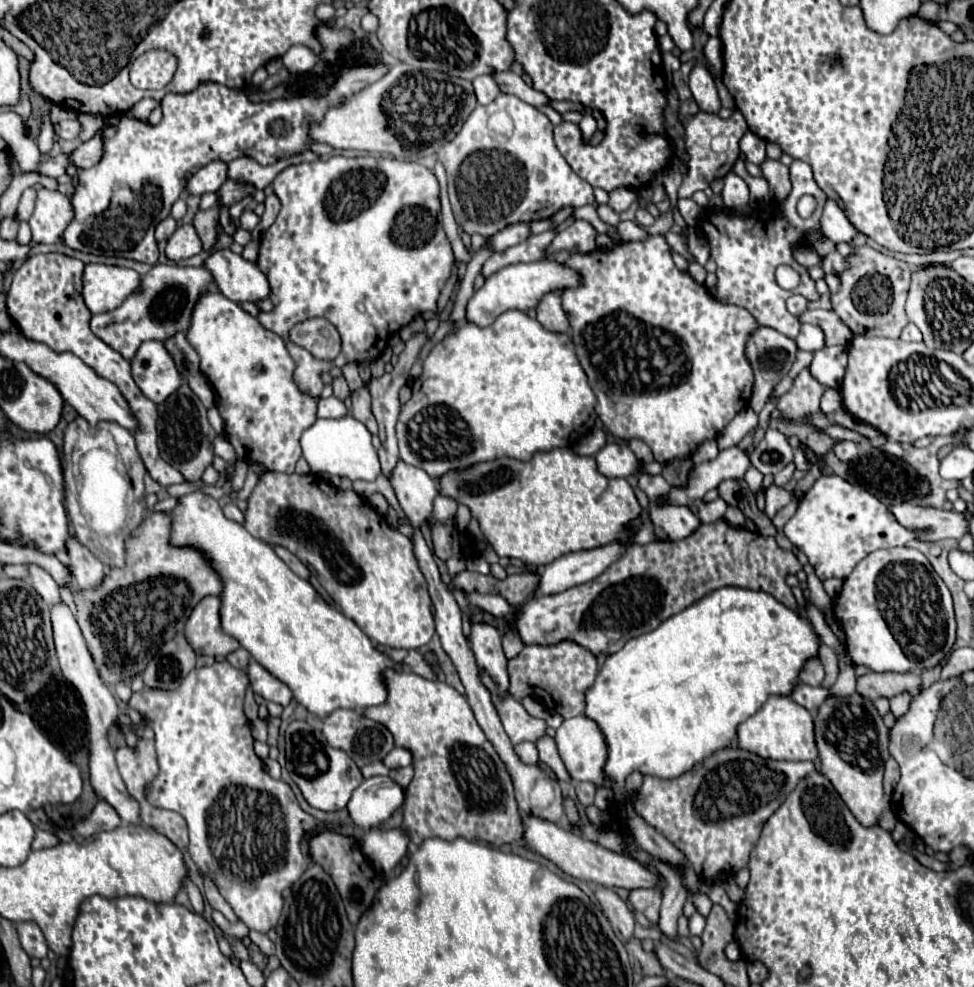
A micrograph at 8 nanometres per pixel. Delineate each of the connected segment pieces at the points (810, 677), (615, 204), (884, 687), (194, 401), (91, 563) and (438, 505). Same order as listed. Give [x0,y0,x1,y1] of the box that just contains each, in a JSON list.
[[798,656,824,686],[610,188,636,212],[856,670,920,700],[156,384,216,482],[66,532,104,588],[432,495,457,525]]

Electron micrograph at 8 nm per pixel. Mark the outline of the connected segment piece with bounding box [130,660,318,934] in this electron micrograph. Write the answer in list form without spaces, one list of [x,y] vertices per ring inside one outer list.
[[[224,660],[214,662],[212,666],[194,668],[176,690],[164,692],[144,688],[142,692],[134,692],[130,706],[146,718],[146,724],[156,734],[160,772],[150,782],[152,792],[148,802],[156,808],[174,810],[184,816],[190,836],[188,854],[194,864],[218,886],[222,898],[250,930],[266,934],[280,918],[284,906],[282,890],[292,886],[308,868],[300,844],[316,830],[318,824],[300,808],[292,788],[282,780],[270,778],[262,766],[262,760],[254,754],[250,722],[242,708],[246,688],[246,672]]]

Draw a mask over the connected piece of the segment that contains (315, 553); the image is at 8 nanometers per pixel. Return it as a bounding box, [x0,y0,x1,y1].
[244,472,434,650]

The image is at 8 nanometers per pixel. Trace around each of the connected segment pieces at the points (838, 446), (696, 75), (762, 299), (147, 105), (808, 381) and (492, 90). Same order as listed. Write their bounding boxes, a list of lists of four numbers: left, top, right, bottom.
[[832,440,858,462],[688,64,720,114],[698,160,828,338],[128,98,158,120],[778,366,826,424],[474,76,500,104]]

